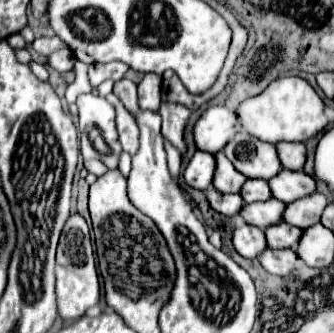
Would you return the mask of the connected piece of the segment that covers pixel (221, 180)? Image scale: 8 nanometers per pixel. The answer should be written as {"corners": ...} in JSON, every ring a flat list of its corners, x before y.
{"corners":[[224,151,214,153,214,159,216,159,216,171,214,171,212,185,220,193,240,193,246,177,242,173,238,173,234,169,234,165,230,165,230,161,224,155]]}

